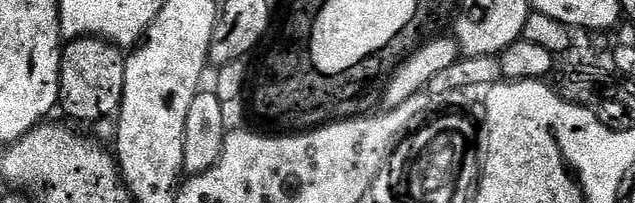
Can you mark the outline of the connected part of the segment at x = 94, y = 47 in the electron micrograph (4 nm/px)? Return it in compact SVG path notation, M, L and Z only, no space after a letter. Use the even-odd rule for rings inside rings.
M82 36L80 40L70 40L61 49L61 99L60 111L65 111L73 120L105 120L120 109L125 85L126 53L107 40L98 40L91 36Z

